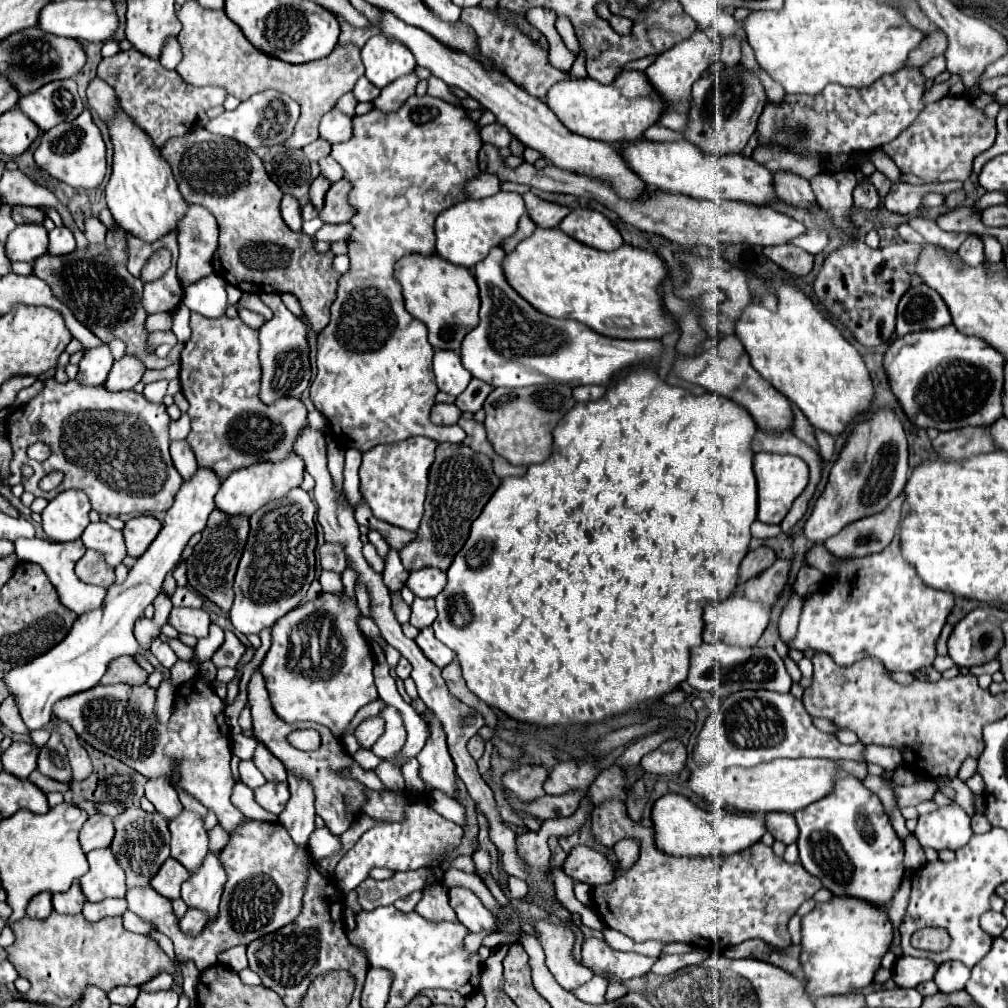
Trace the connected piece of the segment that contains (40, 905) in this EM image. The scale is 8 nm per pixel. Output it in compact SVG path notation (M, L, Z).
M41 892L41 894L37 894L35 898L31 898L25 914L27 914L29 918L39 918L39 920L43 920L43 918L47 918L51 912L53 912L51 894L49 894L49 892Z

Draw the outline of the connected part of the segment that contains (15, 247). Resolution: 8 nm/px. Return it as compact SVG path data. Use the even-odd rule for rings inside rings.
M37 224L17 226L5 242L5 254L11 262L35 262L47 252L47 230Z

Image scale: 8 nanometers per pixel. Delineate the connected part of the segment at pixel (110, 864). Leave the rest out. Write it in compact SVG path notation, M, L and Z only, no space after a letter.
M109 848L93 850L87 854L89 872L81 876L81 892L89 902L101 902L105 898L125 898L125 872L117 864Z

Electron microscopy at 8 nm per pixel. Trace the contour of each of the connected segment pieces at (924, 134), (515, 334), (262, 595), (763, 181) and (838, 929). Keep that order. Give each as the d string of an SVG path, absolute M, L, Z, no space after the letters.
M949 94L939 102L925 106L911 128L899 134L899 138L883 144L883 152L887 152L895 160L901 172L911 172L925 184L947 180L965 182L971 176L975 156L989 150L995 142L995 136L997 128L993 118L987 118L983 110L973 108L971 100L965 94Z
M495 246L487 254L485 260L481 260L475 266L475 280L481 294L481 312L479 312L479 324L465 336L463 340L463 366L471 372L473 378L485 380L493 388L505 386L505 388L517 388L517 386L529 386L529 384L547 384L547 382L565 382L571 386L581 384L605 384L611 380L615 372L621 368L627 368L635 362L645 362L653 358L661 358L663 344L659 340L615 340L601 336L593 332L589 326L577 322L577 320L557 320L549 318L541 312L537 312L529 302L525 302L505 280L501 270L501 260L505 258L505 252Z
M293 488L287 496L271 500L271 504L251 514L251 532L235 576L235 602L229 612L239 632L259 634L293 610L307 594L315 578L315 514L317 504L301 488Z
M639 140L623 152L623 158L647 186L653 186L663 192L687 194L691 198L701 200L737 200L755 206L771 206L773 202L779 202L773 186L773 174L767 172L763 164L757 164L753 158L745 158L743 154L703 156L703 152L699 152L699 148L695 148L687 140L681 142Z
M833 896L829 902L817 902L803 918L801 936L801 964L807 978L807 992L811 996L849 994L863 990L873 982L875 972L881 968L881 958L893 942L893 924L887 916L887 908L875 908L875 904L855 900L853 896Z

